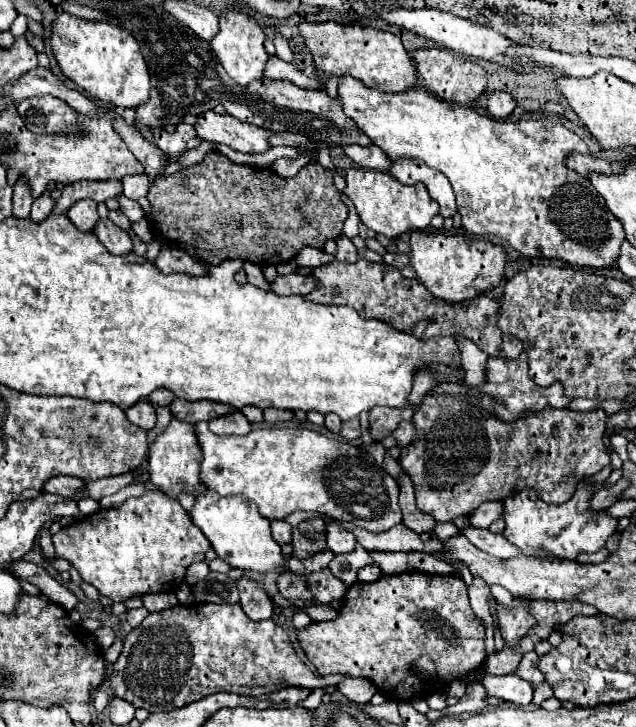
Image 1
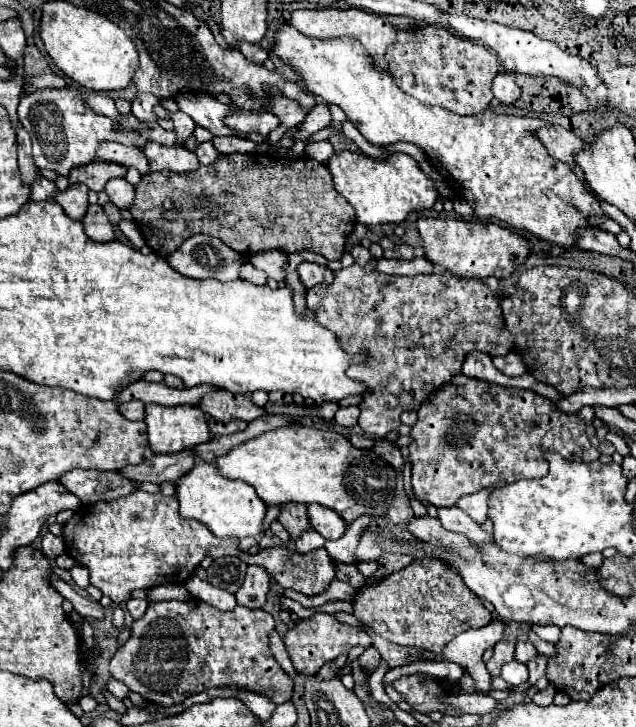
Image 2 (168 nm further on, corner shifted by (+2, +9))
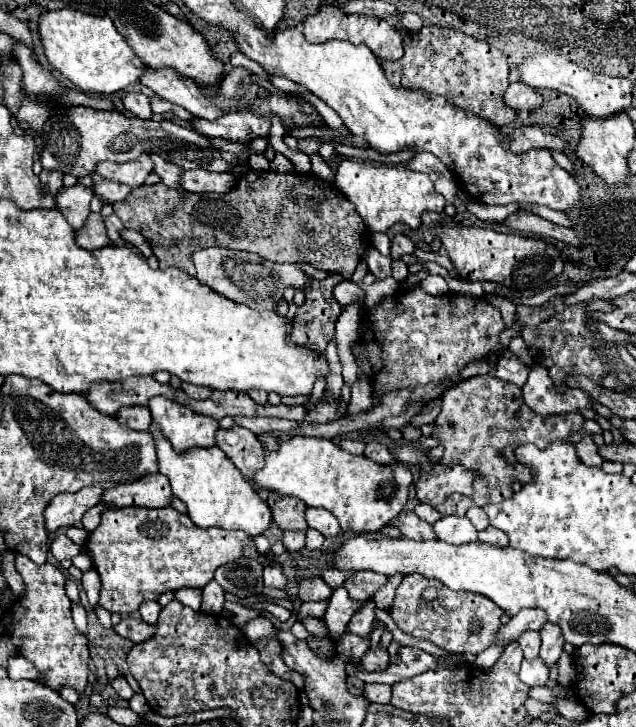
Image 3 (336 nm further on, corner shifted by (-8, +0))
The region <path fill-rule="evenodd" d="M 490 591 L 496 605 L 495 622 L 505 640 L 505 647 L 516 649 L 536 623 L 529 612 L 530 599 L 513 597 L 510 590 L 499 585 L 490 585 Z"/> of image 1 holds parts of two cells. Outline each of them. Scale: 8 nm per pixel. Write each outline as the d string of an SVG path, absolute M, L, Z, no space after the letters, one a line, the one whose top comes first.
M490 585L491 595L493 595L495 604L504 606L507 609L511 609L514 603L513 594L510 590L503 588L499 585Z
M514 597L511 609L496 603L495 622L498 623L505 647L516 649L523 636L536 623L529 612L530 599Z

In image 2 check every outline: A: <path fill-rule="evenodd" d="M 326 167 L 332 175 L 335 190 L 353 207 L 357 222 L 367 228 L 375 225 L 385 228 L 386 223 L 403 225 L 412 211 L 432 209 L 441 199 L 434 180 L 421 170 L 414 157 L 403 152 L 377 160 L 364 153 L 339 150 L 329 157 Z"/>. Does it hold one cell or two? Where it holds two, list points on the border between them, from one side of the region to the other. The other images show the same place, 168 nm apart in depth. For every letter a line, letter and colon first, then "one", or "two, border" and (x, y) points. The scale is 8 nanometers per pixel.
A: one

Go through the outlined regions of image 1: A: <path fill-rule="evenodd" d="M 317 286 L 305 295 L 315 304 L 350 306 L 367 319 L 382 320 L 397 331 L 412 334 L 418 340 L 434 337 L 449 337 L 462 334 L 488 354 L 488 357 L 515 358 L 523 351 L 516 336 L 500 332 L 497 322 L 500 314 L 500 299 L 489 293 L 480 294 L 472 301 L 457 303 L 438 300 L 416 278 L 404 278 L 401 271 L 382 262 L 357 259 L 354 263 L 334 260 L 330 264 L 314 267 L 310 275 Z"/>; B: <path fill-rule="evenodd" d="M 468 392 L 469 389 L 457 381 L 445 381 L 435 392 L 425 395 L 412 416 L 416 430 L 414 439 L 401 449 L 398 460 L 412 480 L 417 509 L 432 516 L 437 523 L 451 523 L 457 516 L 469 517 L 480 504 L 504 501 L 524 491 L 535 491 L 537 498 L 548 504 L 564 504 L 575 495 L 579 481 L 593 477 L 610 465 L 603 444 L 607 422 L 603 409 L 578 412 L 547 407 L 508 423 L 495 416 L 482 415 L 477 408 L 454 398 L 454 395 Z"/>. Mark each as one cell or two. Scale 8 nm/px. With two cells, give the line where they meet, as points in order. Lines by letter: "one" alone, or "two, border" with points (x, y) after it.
A: one
B: one

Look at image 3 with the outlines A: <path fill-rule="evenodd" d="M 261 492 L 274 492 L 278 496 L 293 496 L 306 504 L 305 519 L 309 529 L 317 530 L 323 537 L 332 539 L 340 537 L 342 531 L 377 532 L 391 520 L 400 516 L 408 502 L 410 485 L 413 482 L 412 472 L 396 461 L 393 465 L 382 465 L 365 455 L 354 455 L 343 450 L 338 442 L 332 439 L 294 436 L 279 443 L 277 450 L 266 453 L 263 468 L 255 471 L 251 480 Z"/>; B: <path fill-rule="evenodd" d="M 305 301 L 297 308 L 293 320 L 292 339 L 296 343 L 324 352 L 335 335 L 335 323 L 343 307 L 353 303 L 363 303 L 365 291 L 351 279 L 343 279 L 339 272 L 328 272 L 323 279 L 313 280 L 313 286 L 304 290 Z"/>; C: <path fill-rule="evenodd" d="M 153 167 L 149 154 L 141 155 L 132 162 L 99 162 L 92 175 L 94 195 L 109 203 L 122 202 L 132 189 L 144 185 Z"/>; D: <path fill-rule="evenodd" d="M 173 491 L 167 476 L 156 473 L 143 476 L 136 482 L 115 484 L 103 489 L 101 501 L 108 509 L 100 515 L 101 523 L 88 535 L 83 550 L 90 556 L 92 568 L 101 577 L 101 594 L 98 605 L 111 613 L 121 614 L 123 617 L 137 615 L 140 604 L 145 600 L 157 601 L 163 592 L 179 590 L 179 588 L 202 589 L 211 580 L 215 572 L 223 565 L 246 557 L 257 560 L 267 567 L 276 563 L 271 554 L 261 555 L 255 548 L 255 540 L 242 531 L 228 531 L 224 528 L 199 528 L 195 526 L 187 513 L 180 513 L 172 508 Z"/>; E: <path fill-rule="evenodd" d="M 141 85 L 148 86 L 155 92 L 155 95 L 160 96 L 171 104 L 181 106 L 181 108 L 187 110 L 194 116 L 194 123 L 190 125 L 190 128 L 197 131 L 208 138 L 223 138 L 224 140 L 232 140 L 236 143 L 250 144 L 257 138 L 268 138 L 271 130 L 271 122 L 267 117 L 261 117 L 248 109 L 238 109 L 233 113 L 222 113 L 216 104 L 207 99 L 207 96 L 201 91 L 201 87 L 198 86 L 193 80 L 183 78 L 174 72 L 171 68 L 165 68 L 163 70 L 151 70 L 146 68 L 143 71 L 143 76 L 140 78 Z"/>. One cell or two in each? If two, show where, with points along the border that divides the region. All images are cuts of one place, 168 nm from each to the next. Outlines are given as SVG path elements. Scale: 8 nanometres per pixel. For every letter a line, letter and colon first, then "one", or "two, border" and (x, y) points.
A: two, border (308, 507), (324, 507), (339, 522), (342, 530)
B: two, border (344, 279), (331, 290), (332, 297), (342, 307)
C: two, border (93, 174), (126, 183), (132, 188)
D: two, border (169, 505), (152, 508), (136, 505), (108, 508)
E: two, border (224, 115), (214, 120), (195, 118)

